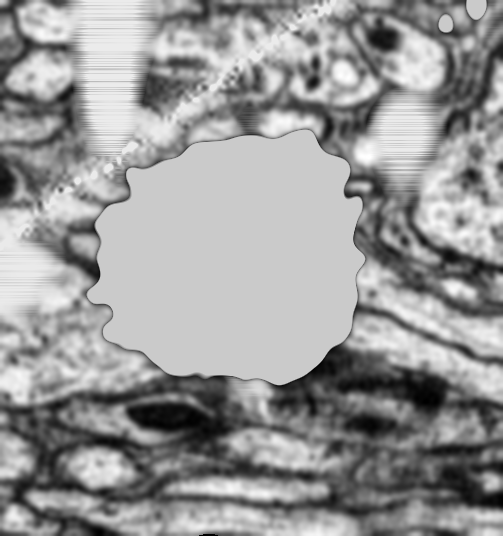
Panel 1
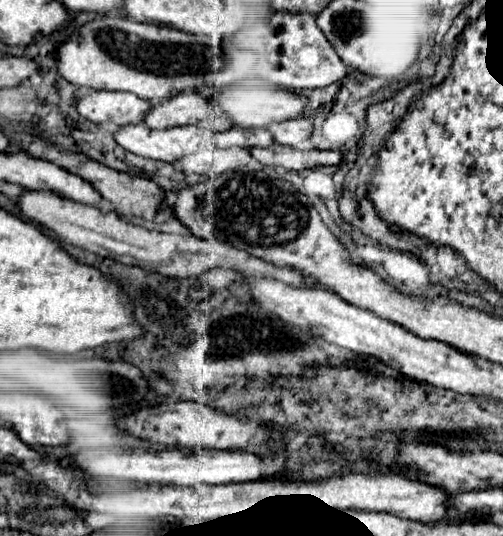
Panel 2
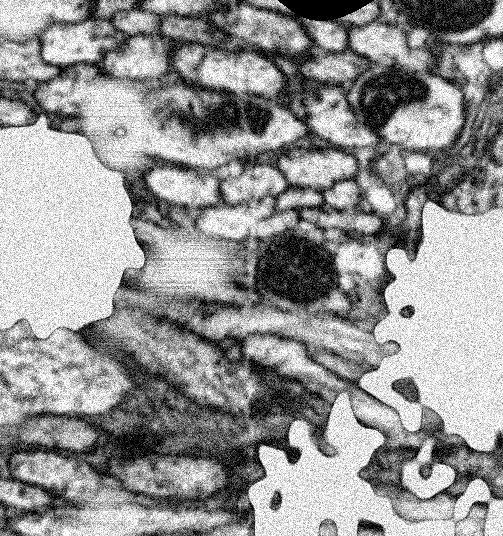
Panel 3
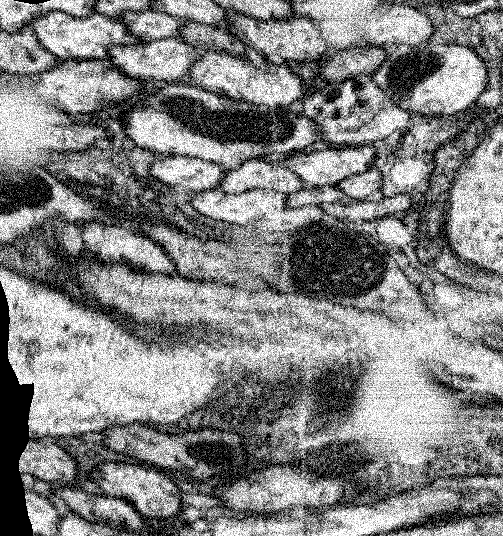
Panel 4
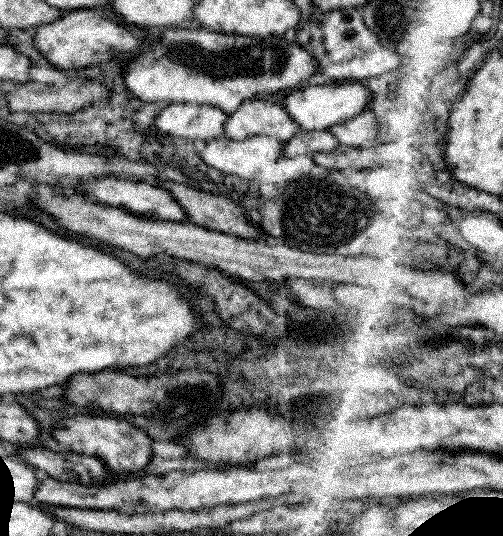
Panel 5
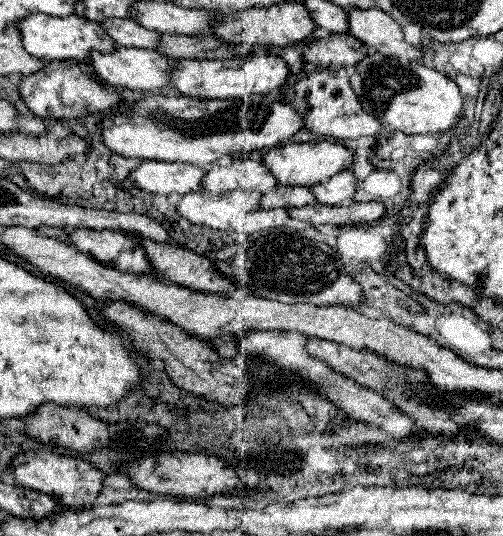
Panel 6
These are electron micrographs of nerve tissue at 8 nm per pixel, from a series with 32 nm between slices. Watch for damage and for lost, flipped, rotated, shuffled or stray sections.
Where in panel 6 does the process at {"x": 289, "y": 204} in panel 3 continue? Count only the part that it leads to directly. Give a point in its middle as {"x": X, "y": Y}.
{"x": 282, "y": 196}

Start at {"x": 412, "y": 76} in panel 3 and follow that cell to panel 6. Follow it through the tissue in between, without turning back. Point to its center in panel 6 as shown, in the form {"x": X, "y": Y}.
{"x": 412, "y": 98}

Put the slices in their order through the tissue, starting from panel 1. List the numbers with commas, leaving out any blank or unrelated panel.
1, 2, 4, 5, 6, 3

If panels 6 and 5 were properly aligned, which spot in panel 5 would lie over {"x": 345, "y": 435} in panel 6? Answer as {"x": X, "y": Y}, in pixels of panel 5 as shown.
{"x": 384, "y": 350}

